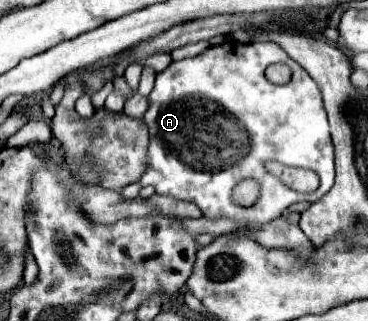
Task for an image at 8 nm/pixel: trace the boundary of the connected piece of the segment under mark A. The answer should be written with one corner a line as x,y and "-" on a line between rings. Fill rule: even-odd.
227,40
219,46
207,48
203,54
195,58
183,58
171,62
163,72
157,72
155,86
149,94
149,108
143,116
145,124
149,126
149,152
147,152
147,170
141,176
141,186
153,186
157,194
173,196
185,202
193,202
201,208
203,216
209,220
217,218
231,218
241,224
265,224
279,218
291,204
295,202
317,202
323,194
327,194
333,186
335,170
333,170
333,142
327,124
327,112
323,110
323,100
319,88
309,78
309,74
291,58
287,58
285,50
279,50
275,44
263,42
249,42
241,44
235,40
-
283,62
291,68
291,80
283,86
271,84
265,78
265,68
269,64
-
257,156
263,156
259,160
-
273,160
293,166
293,168
307,168
313,170
321,186
313,194
299,194
287,188
279,178
269,174
263,162
-
245,178
253,178
261,184
259,202
251,208
241,208
231,198
231,188

